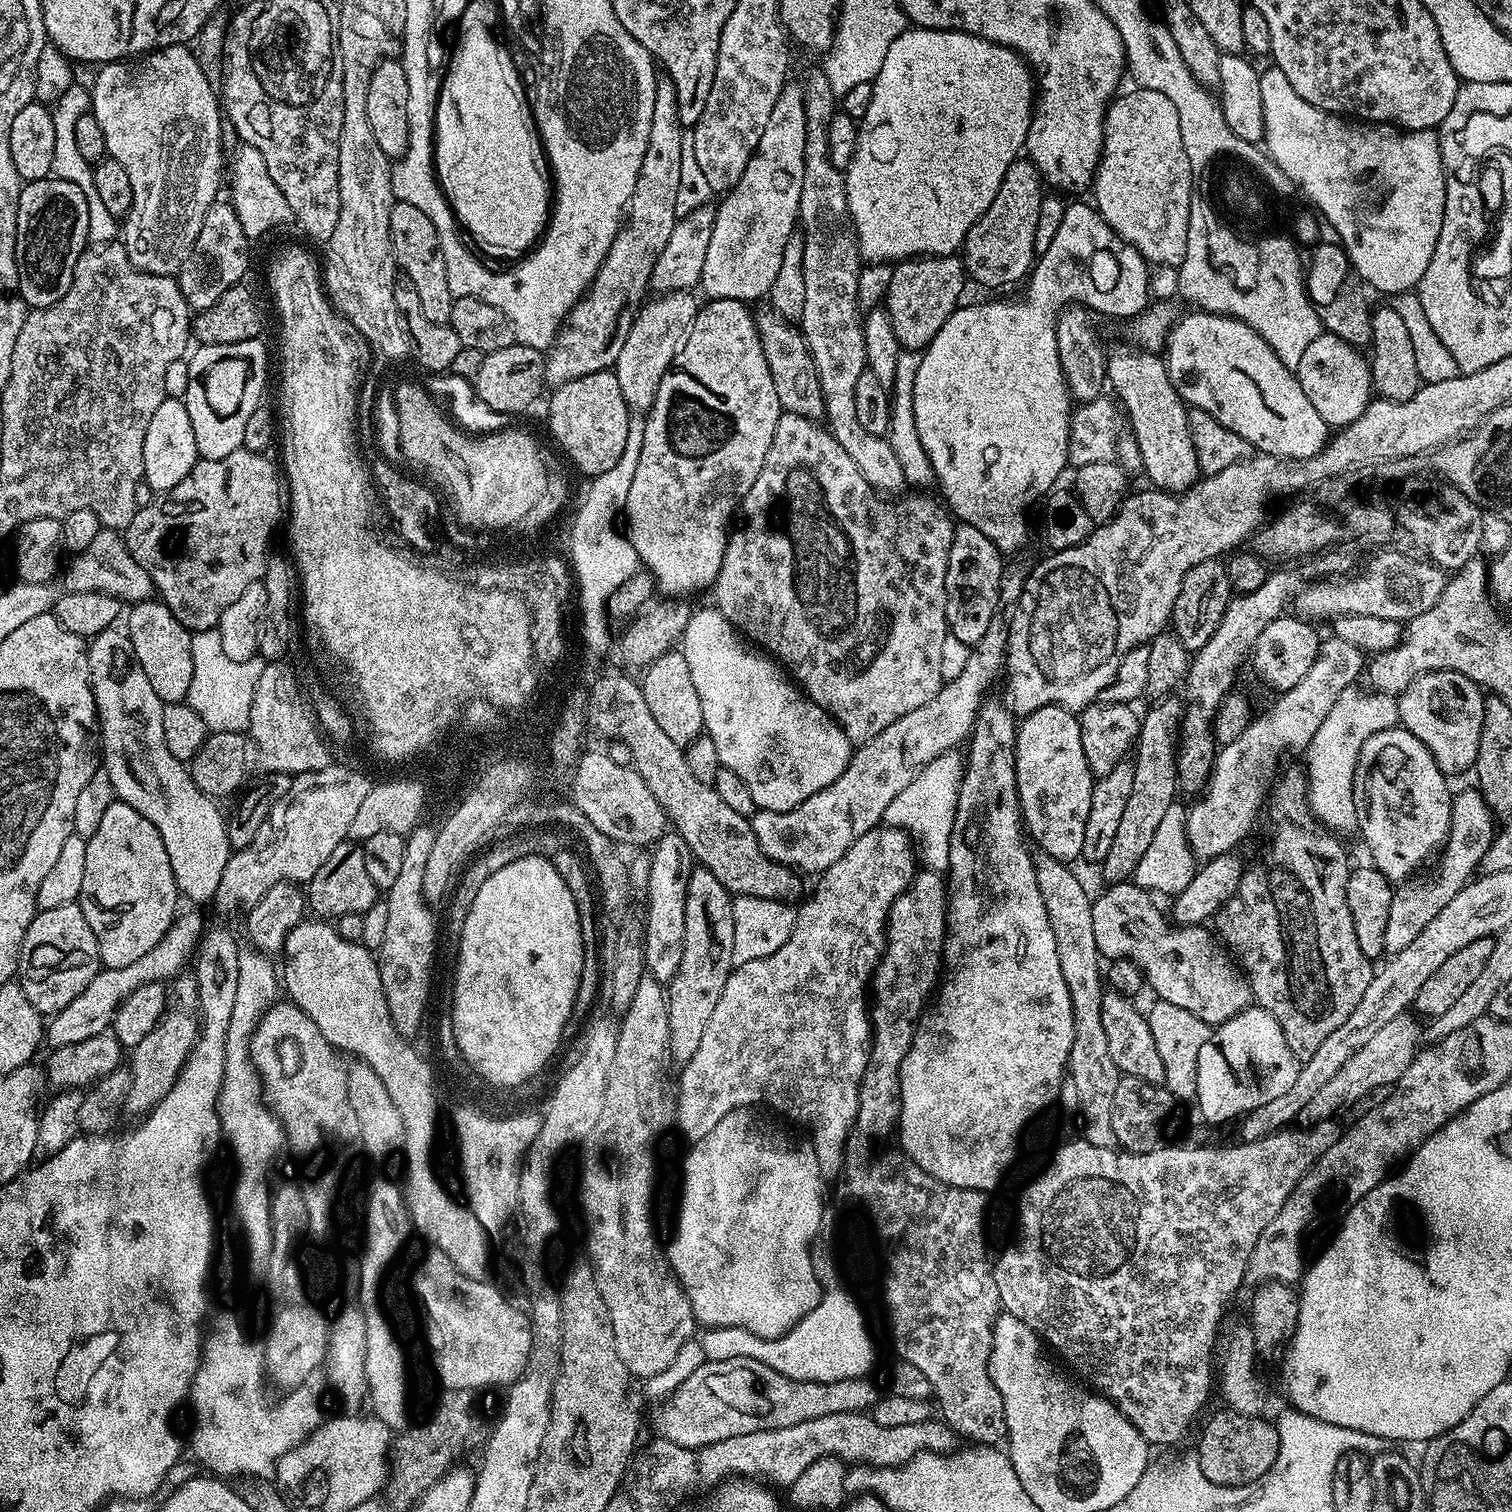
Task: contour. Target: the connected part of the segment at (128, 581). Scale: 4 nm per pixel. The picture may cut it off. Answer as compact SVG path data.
M101 527L94 542L86 550L75 553L63 569L65 593L69 592L104 592L107 596L118 598L122 602L151 600L154 596L152 579L134 558L128 549L128 541L117 529Z

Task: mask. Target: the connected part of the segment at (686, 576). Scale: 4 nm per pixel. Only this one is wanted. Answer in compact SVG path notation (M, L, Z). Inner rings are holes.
M708 300L705 305L705 308L703 305L697 311L690 334L686 338L686 346L678 350L670 371L662 378L658 394L646 413L642 454L638 454L638 470L634 472L634 483L630 486L630 494L626 496L626 506L622 513L622 524L626 529L630 546L634 546L641 565L655 581L655 587L660 592L664 591L663 595L668 598L692 598L695 592L700 592L703 588L711 589L715 585L730 535L728 519L731 516L733 519L744 496L750 494L750 486L754 486L754 478L758 478L762 462L766 462L766 454L774 438L774 426L778 426L778 418L782 411L778 394L774 394L774 382L770 378L770 366L766 366L766 354L762 350L756 321L753 313L748 313L749 305L743 300Z

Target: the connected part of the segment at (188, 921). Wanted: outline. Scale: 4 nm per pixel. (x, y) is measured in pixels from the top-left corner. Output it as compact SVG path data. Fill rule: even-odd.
M188 912L185 916L184 913L177 915L172 921L170 930L166 930L162 942L158 942L158 946L154 946L150 954L142 954L142 958L138 958L138 962L130 962L130 966L101 967L98 975L90 982L90 986L86 986L86 990L82 990L82 994L78 994L78 998L74 998L70 1006L55 1013L47 1021L47 1043L49 1041L52 1043L51 1047L57 1049L107 1033L112 1019L116 1017L116 1011L120 1008L120 1003L130 994L134 994L134 990L138 990L143 984L171 981L187 969L184 968L187 964L189 967L190 961L196 955L205 928L206 923L204 924L203 918L196 912Z

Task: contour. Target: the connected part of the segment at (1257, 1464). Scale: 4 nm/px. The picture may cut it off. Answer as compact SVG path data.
M1231 1410L1216 1412L1200 1432L1200 1445L1194 1449L1202 1470L1218 1486L1237 1488L1253 1484L1274 1466L1280 1453L1280 1429L1271 1419L1247 1416Z

